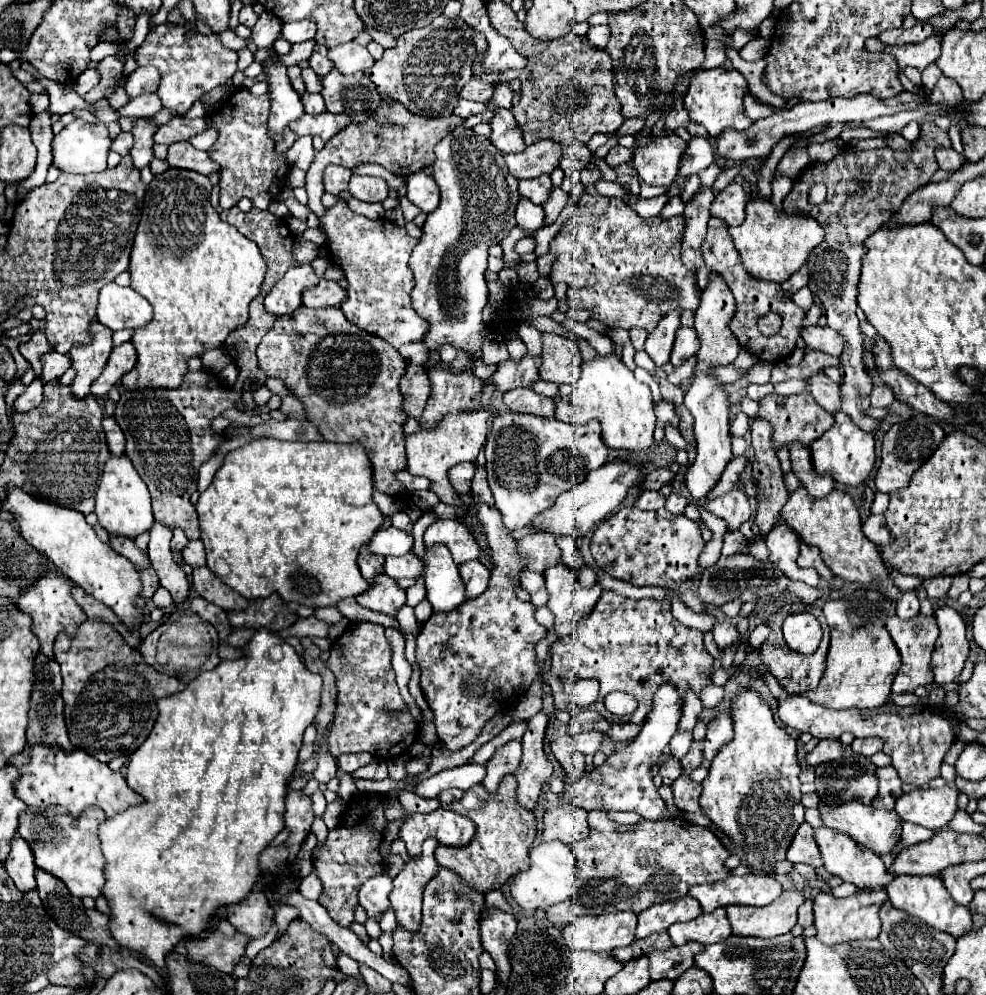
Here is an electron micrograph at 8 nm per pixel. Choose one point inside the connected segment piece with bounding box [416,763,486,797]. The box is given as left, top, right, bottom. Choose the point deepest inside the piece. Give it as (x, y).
(466, 776)

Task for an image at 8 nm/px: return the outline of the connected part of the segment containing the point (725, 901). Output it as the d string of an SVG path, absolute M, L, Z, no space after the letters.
M748 873L744 877L728 875L722 881L708 883L708 885L694 885L688 891L706 913L726 907L726 905L768 905L780 897L782 885L776 877L770 875L756 875Z

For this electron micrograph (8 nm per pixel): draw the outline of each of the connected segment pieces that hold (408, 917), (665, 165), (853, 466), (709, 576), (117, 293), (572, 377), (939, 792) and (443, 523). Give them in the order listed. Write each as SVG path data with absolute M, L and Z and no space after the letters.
M428 839L422 845L422 855L404 865L404 869L394 879L394 889L390 893L390 903L396 915L396 923L406 931L418 931L422 925L422 893L430 879L438 873L438 863L434 851L438 841Z
M674 133L668 137L658 137L654 145L646 149L634 149L634 169L646 185L670 185L678 173L678 165L686 143Z
M846 413L834 415L836 423L830 429L830 433L824 433L818 441L810 445L814 469L818 473L830 473L834 481L842 485L860 485L866 481L874 469L876 463L876 451L874 451L874 437L870 433L864 433Z
M736 553L732 557L722 557L718 559L712 567L708 567L702 577L700 577L700 587L698 587L698 597L702 603L706 605L714 605L714 607L722 607L724 603L728 603L730 599L740 597L744 591L752 591L756 595L762 595L762 591L766 587L774 587L778 585L778 579L782 577L782 573L778 573L778 569L774 569L774 565L770 565L768 561L758 561L748 553Z
M108 283L102 287L100 291L100 301L98 301L98 321L102 325L106 325L108 329L112 331L118 331L118 329L138 329L138 327L144 327L150 319L152 319L152 305L140 295L136 293L132 287L120 287L116 283Z
M552 333L542 335L542 365L540 379L556 385L578 383L582 373L582 357L576 341Z
M948 785L940 789L914 789L896 799L896 813L902 821L910 821L932 831L948 827L956 807L958 789Z
M438 519L432 525L428 525L428 529L424 531L424 545L430 547L434 543L448 545L448 549L458 565L478 559L478 553L480 553L476 539L456 519Z

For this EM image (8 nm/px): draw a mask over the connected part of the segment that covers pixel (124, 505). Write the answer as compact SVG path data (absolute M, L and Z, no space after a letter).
M126 455L110 457L104 465L104 473L100 479L100 487L96 491L96 515L98 523L112 535L124 535L134 539L136 535L148 531L154 525L152 507L150 507L150 493L146 483L138 477L132 461Z

